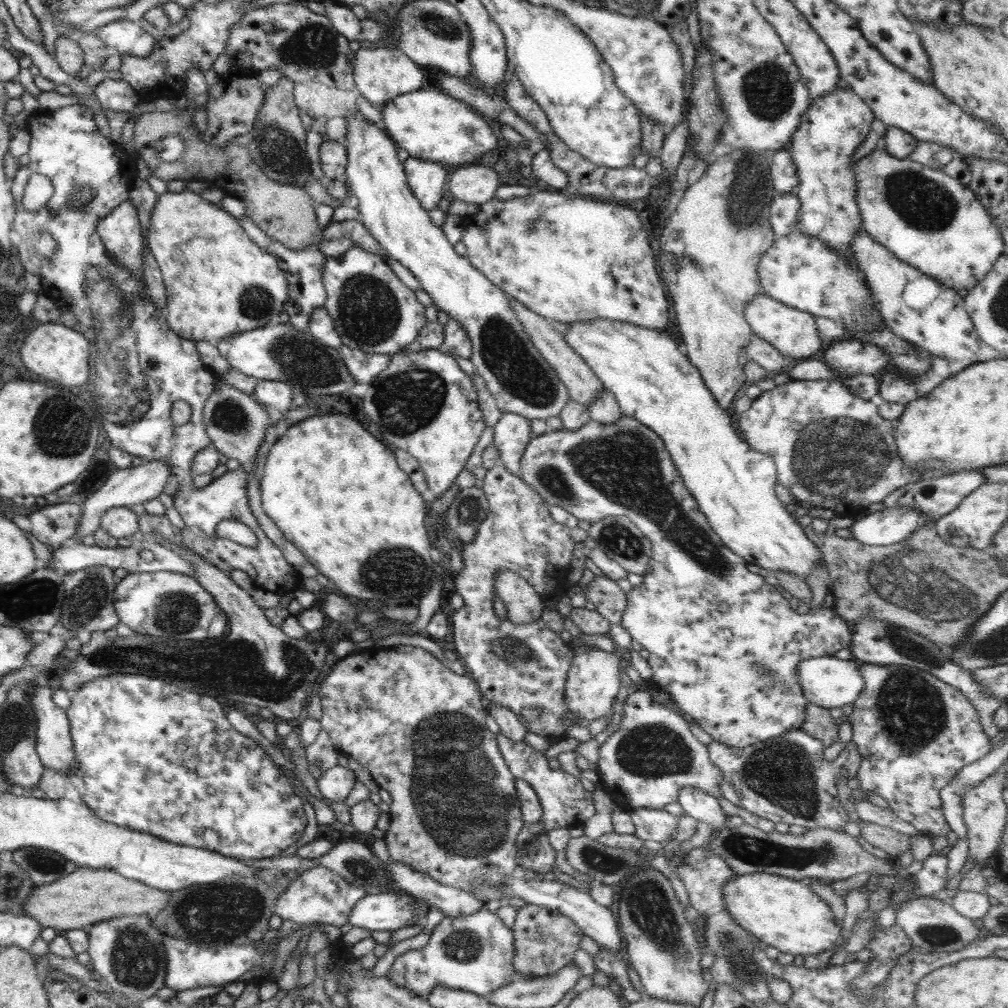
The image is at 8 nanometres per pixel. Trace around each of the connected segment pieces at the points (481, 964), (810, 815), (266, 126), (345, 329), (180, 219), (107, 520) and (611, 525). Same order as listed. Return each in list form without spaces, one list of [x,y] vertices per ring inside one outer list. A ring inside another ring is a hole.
[[[486,905],[474,914],[464,918],[444,917],[433,928],[430,940],[423,949],[408,950],[394,959],[390,973],[386,976],[398,986],[412,991],[425,999],[430,991],[438,984],[456,990],[471,992],[478,996],[491,1000],[491,994],[502,988],[509,977],[515,973],[512,959],[514,958],[515,946],[512,929],[506,927],[496,913],[488,911]]]
[[[802,728],[745,748],[731,748],[717,740],[707,744],[712,764],[720,769],[723,779],[735,788],[741,799],[740,806],[748,812],[774,823],[797,824],[807,831],[832,829],[844,833],[849,812],[839,800],[837,782],[841,776],[856,776],[862,757],[855,743],[850,741],[836,760],[827,762],[822,745],[822,741]]]
[[[282,77],[276,84],[267,88],[264,102],[258,109],[254,121],[252,140],[246,146],[252,161],[264,172],[266,177],[281,185],[295,185],[304,188],[313,175],[310,159],[307,156],[306,130],[298,115],[299,108],[295,103],[293,88],[295,83]]]
[[[361,246],[350,247],[338,256],[327,257],[323,269],[323,282],[327,297],[322,307],[335,320],[336,332],[342,345],[366,353],[393,354],[405,350],[426,326],[425,307],[416,299],[414,291],[398,279],[385,257],[372,254]]]
[[[188,190],[180,193],[166,192],[158,196],[158,202],[154,206],[154,210],[149,218],[151,222],[147,226],[147,245],[154,255],[158,267],[163,277],[163,284],[166,286],[166,304],[164,310],[167,313],[167,323],[170,330],[179,337],[191,340],[193,342],[200,340],[214,340],[216,338],[226,339],[234,333],[254,330],[254,328],[262,328],[268,323],[271,316],[276,316],[284,310],[284,306],[288,303],[288,281],[284,277],[284,271],[278,267],[277,260],[268,250],[260,248],[245,232],[239,221],[228,212],[215,205],[212,202],[203,200],[198,193],[192,193]]]
[[[112,507],[100,519],[100,526],[117,539],[120,547],[128,547],[132,539],[139,537],[137,514],[129,507]]]
[[[627,516],[606,517],[587,530],[596,548],[603,550],[627,572],[644,574],[652,554],[652,543]]]

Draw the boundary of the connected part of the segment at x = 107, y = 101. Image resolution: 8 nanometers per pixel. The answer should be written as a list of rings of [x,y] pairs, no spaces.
[[[106,76],[92,89],[103,109],[132,112],[137,106],[142,105],[139,94],[124,79],[113,80]]]

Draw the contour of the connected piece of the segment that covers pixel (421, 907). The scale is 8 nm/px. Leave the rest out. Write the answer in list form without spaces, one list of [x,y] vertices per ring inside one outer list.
[[[377,893],[364,896],[352,907],[348,923],[366,930],[394,931],[410,926],[412,920],[424,920],[428,905],[406,893]]]

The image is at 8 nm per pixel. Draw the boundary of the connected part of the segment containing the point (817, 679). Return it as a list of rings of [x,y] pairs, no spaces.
[[[833,656],[810,658],[804,660],[803,664],[797,667],[800,671],[800,683],[804,694],[810,703],[831,709],[850,704],[860,698],[864,690],[864,679],[859,671],[860,663],[856,660],[838,660]]]

